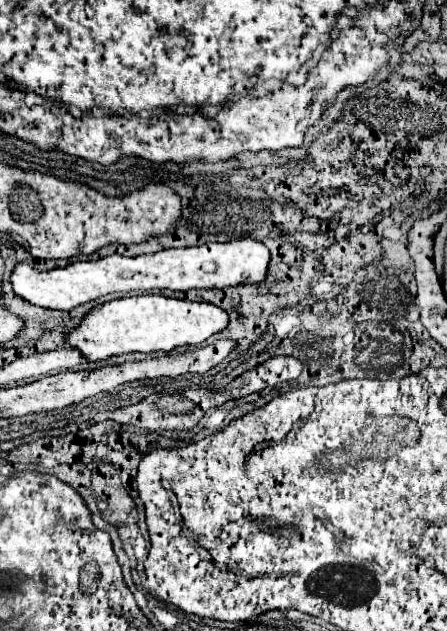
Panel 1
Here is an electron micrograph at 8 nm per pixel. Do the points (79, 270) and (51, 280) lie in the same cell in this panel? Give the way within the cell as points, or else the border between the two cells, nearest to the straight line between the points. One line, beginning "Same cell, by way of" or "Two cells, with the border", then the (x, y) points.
Same cell, by way of (66, 282)

